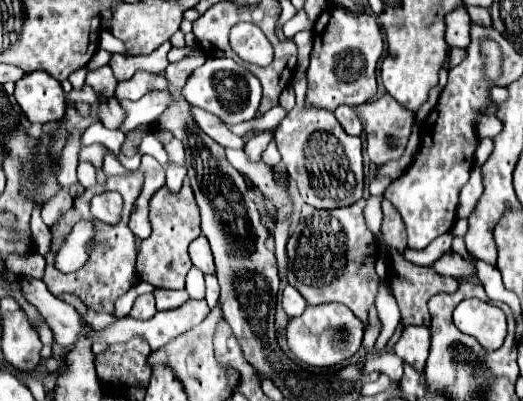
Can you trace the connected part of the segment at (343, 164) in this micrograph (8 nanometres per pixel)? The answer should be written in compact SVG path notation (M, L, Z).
M306 78L292 84L296 92L296 108L274 130L282 164L288 170L290 180L296 182L302 200L316 208L340 208L350 206L362 198L364 172L362 172L362 140L344 132L340 122L328 110L306 108Z

